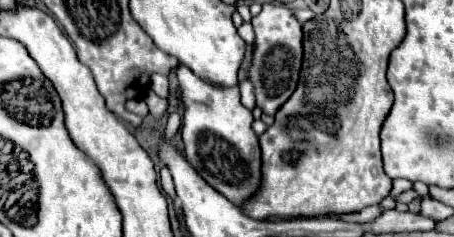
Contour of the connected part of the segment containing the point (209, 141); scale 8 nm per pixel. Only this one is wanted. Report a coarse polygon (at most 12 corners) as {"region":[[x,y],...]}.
{"region":[[179,66],[183,150],[241,208],[261,150],[239,88]]}

